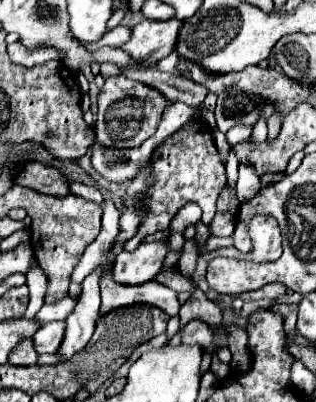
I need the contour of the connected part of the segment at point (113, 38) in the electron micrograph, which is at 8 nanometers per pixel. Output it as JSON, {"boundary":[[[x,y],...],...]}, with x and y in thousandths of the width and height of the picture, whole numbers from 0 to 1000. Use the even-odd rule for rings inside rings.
{"boundary":[[[367,65],[361,75],[348,75],[329,95],[316,95],[310,104],[291,104],[291,109],[272,109],[272,104],[253,104],[259,114],[272,114],[278,129],[297,129],[297,124],[316,124],[329,114],[380,114],[392,104],[411,100],[411,70],[399,65]]]}

